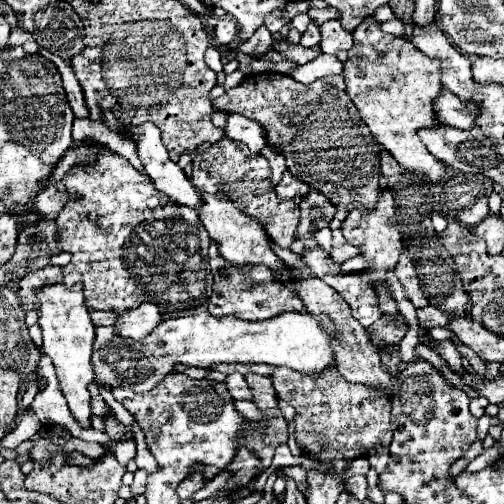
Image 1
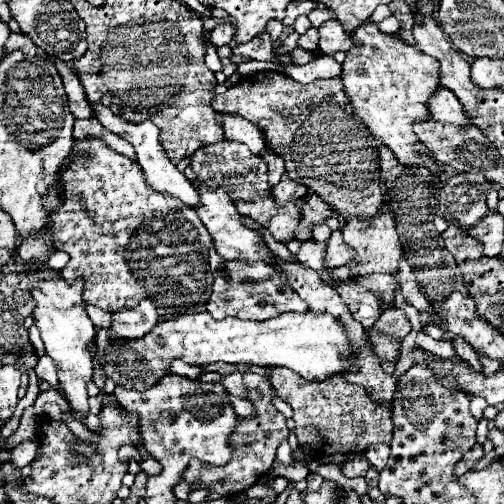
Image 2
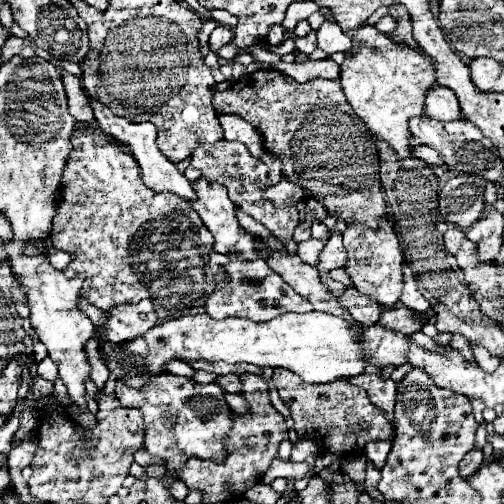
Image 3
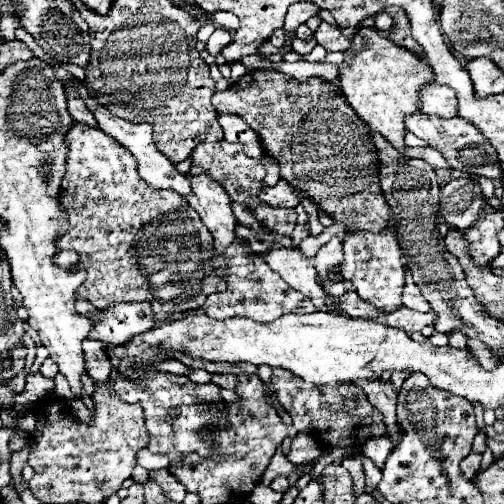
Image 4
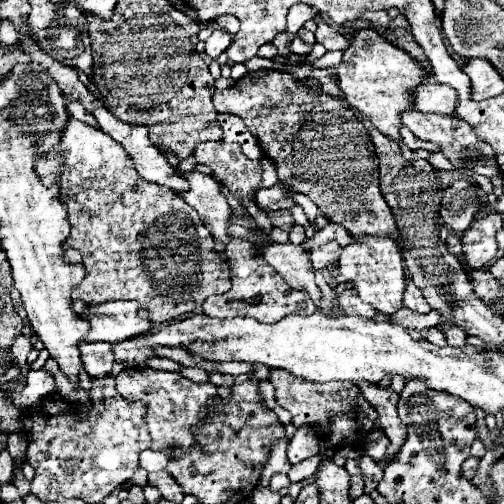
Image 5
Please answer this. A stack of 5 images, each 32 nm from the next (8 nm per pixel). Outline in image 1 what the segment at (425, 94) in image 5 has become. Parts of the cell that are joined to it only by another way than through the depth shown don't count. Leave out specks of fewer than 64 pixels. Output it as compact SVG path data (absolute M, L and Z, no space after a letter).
M442 90L436 100L436 118L442 124L456 126L460 130L468 130L476 126L476 106L468 108L458 96L452 96L452 92Z

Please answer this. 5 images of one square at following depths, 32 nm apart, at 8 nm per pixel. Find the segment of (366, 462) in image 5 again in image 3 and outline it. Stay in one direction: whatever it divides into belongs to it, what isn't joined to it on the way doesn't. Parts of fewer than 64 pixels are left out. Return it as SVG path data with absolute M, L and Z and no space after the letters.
M368 462L368 468L366 468L366 492L374 498L374 500L384 500L382 496L380 496L380 490L376 488L376 484L378 484L378 480L380 480L380 472L372 466L372 462Z

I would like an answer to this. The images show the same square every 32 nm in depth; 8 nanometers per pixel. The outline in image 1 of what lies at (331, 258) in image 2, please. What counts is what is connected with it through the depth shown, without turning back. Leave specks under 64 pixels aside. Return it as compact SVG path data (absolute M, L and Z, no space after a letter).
M334 230L334 234L332 234L332 252L330 252L330 258L334 260L334 262L346 262L348 258L352 258L352 256L356 256L360 252L360 248L352 248L352 244L348 244L346 240L344 240L344 236L342 236L342 232L340 230Z

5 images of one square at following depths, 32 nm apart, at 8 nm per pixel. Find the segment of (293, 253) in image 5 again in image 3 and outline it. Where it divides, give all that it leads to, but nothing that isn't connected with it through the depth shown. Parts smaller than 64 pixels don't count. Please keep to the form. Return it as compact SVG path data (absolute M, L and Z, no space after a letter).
M272 252L268 258L268 266L278 272L300 296L304 296L314 310L318 312L330 312L334 316L340 316L354 324L348 310L340 304L340 298L330 292L324 282L320 280L320 274L316 268L304 264L296 254L278 254Z

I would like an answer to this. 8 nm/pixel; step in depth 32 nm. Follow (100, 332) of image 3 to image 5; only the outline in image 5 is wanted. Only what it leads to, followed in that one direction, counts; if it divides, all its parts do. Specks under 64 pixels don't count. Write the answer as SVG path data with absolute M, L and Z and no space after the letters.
M106 302L98 308L90 308L82 316L90 320L92 326L84 338L88 342L118 344L152 328L152 322L140 314L138 302Z

